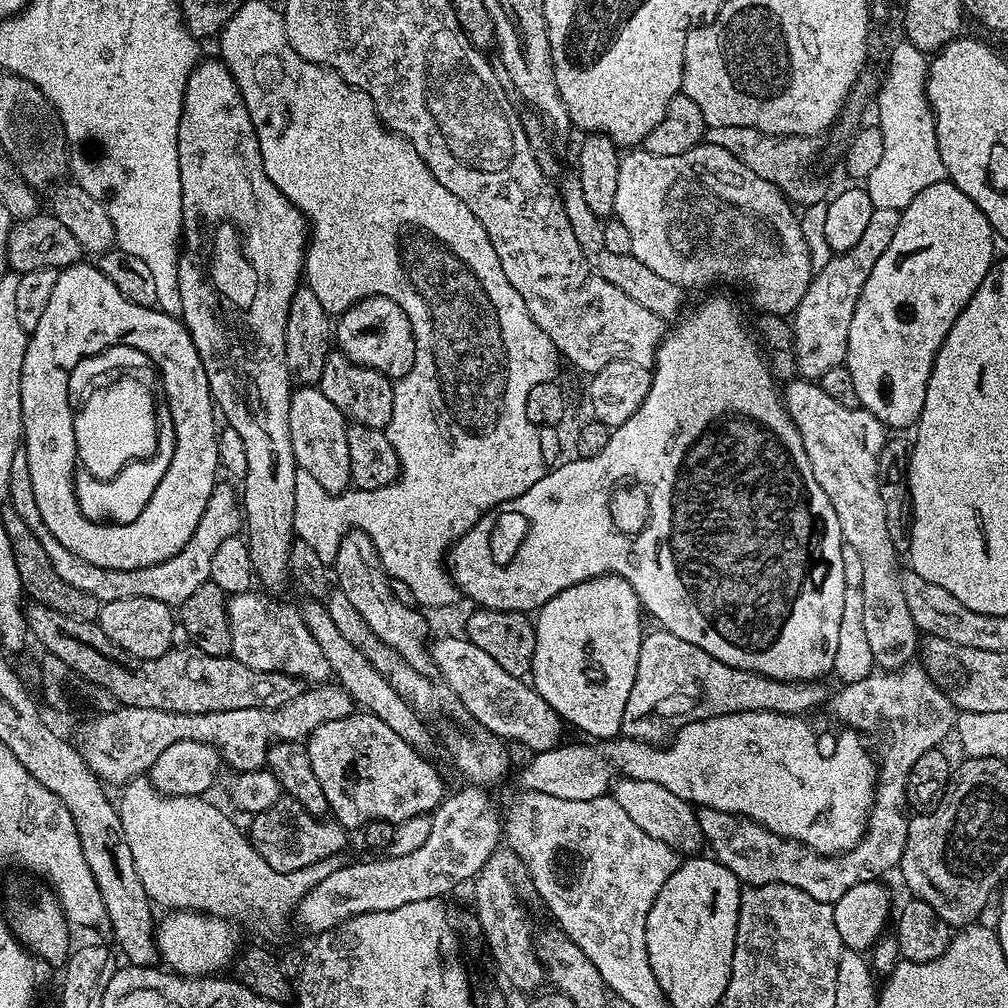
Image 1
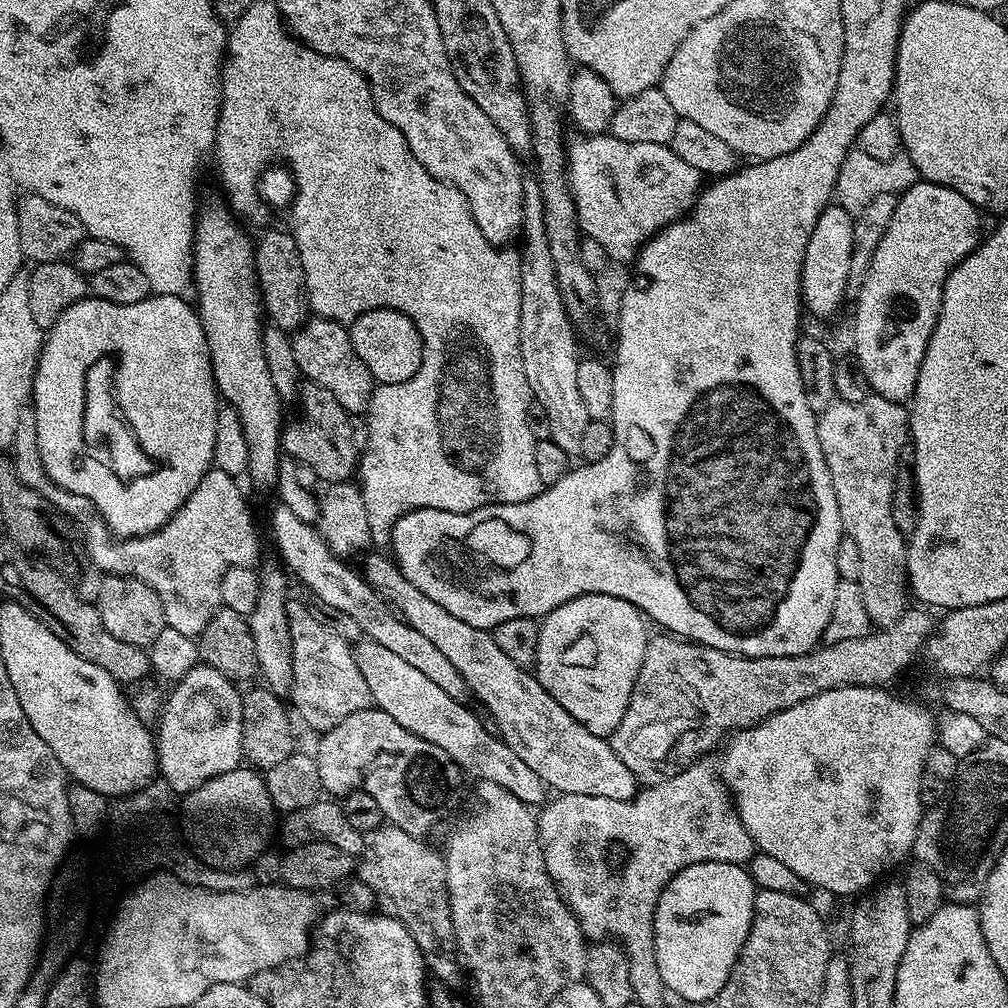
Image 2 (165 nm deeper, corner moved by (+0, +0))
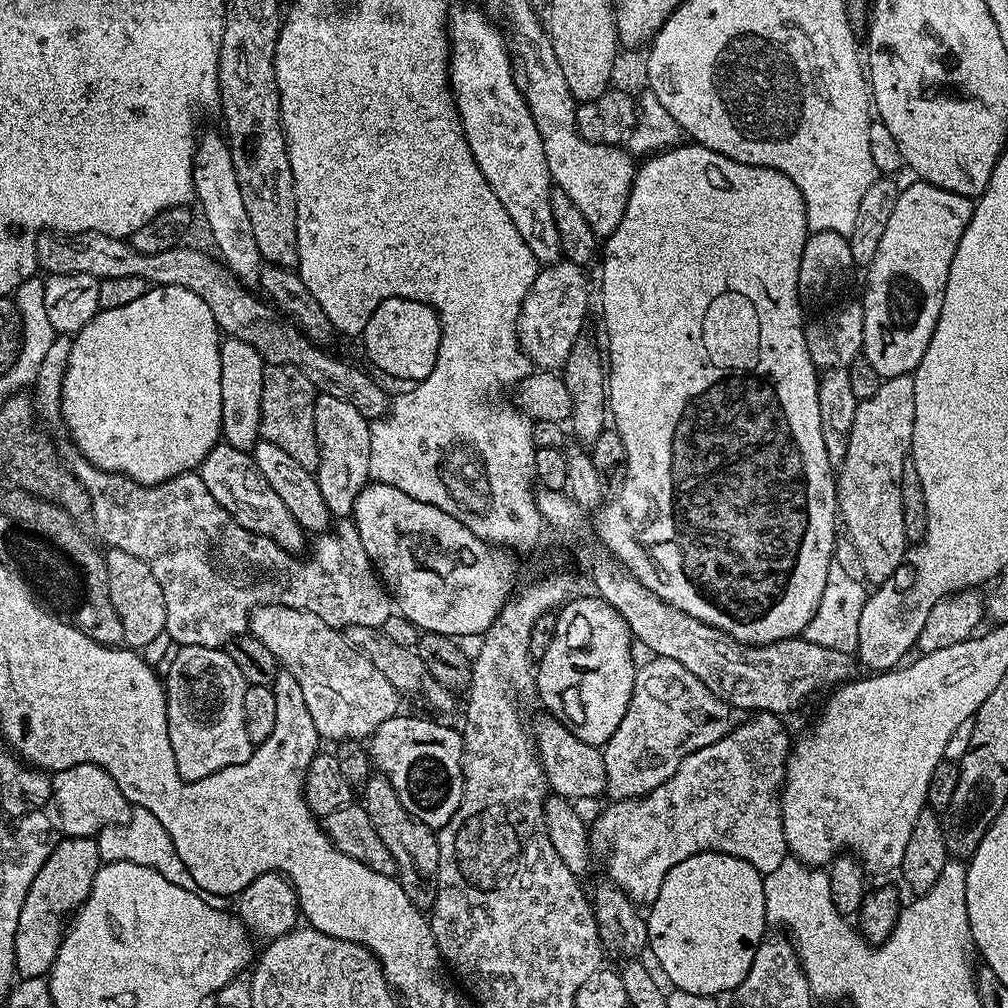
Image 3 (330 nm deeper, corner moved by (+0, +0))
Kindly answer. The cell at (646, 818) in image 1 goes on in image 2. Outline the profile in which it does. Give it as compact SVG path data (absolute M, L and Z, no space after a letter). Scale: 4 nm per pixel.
M372 550L363 557L363 560L365 559L364 568L362 567L364 581L382 599L392 605L393 609L408 621L409 626L418 630L418 634L423 634L430 642L434 642L434 646L438 646L438 650L442 650L442 654L446 654L446 658L450 658L450 662L458 670L458 674L462 674L462 678L468 683L469 693L473 697L477 696L484 703L485 710L492 715L493 721L491 720L491 723L500 739L506 742L506 746L510 746L510 750L514 750L514 754L518 754L518 758L522 758L522 762L526 762L526 766L530 766L530 770L534 770L534 774L538 774L538 778L544 780L549 789L556 788L552 790L560 794L566 792L590 794L598 798L614 798L615 800L631 800L636 795L638 791L636 776L630 774L630 770L626 770L626 762L622 762L622 758L618 758L618 754L614 754L611 743L605 737L590 734L590 730L586 730L586 726L582 726L576 721L542 687L529 669L519 668L514 662L510 662L510 658L506 658L506 654L502 654L498 642L494 642L491 631L470 626L470 622L462 622L462 618L454 618L454 614L450 614L450 610L442 610L442 606L438 606L438 602L426 598L426 594L422 594L422 590L418 590L418 586L414 586L404 577L402 570L396 565L395 559L391 555L385 554L383 556L380 552L383 551Z

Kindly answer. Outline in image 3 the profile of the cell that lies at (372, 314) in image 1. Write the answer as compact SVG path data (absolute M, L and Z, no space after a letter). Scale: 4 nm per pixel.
M395 296L383 300L374 314L370 314L362 339L364 352L369 362L377 368L377 373L385 372L396 380L419 382L428 377L430 370L434 370L440 345L440 319L430 305Z

